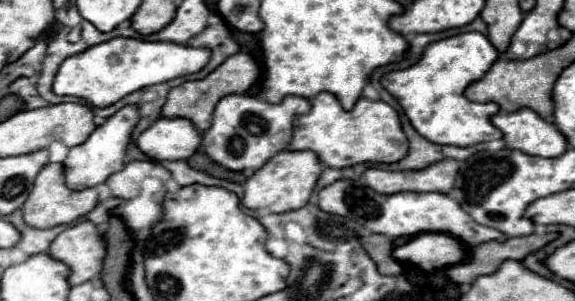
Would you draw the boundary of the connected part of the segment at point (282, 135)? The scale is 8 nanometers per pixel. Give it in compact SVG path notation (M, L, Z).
M227 95L223 97L213 113L213 125L203 133L201 147L211 161L231 171L257 171L271 159L271 155L287 149L293 131L293 119L305 115L311 109L309 99L285 97L281 103L273 105L253 95Z

